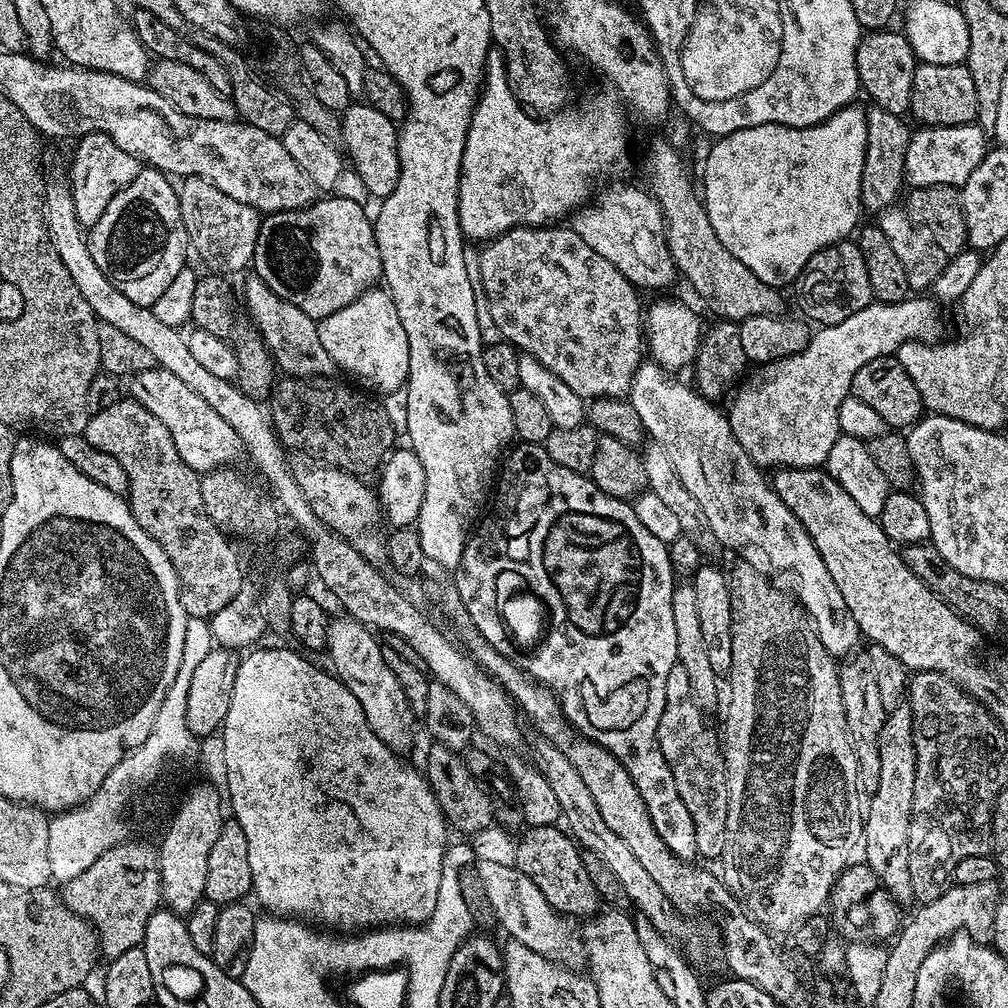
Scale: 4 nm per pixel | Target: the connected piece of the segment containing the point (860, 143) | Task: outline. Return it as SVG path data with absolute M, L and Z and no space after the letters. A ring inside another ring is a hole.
M849 106L838 110L830 118L826 118L820 124L814 126L806 126L805 128L791 128L785 124L763 124L762 126L750 126L743 128L737 132L731 132L729 136L721 136L715 141L716 144L708 152L708 157L704 160L704 192L702 188L702 199L704 201L704 209L710 218L710 226L714 226L714 234L718 234L718 242L722 242L722 246L726 246L726 250L730 250L730 254L734 254L734 258L738 258L738 262L742 262L742 266L746 266L753 272L756 277L762 282L766 282L770 286L783 289L784 284L791 285L800 276L800 271L806 266L806 262L810 262L810 258L814 258L814 254L818 254L818 250L822 250L831 244L839 244L841 240L847 240L857 231L858 225L861 223L860 216L862 217L862 209L860 207L860 183L862 182L862 166L866 162L866 138L868 137L868 127L866 126L866 118L868 117L867 111L862 107Z

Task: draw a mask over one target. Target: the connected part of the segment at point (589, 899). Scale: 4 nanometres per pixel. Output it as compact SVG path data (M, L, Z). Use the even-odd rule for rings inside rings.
M547 824L537 828L529 827L524 837L516 840L515 868L526 874L538 890L545 895L546 902L564 918L584 916L591 918L597 915L598 897L594 886L587 877L583 866L581 849L577 841L560 826Z

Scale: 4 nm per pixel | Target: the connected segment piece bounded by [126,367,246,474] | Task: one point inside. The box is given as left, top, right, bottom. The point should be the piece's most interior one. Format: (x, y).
(206, 442)

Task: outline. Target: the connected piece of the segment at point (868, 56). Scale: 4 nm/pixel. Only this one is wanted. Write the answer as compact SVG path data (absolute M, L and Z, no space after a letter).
M872 30L861 35L860 45L856 47L856 65L858 66L858 78L863 95L872 99L875 107L886 110L895 116L904 116L912 107L912 87L914 86L914 70L917 66L917 58L910 46L907 36L903 31L896 30Z

